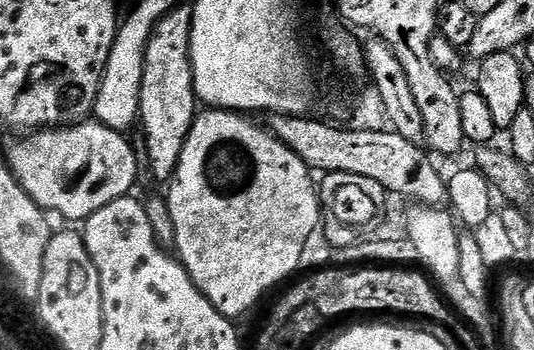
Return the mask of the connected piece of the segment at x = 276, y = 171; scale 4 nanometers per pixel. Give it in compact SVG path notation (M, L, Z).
M203 110L196 115L193 126L189 130L189 138L185 138L185 150L181 150L181 158L177 162L177 170L175 171L174 176L171 177L169 181L169 187L171 189L168 192L165 192L165 199L167 205L169 206L169 214L173 214L173 230L177 230L177 242L175 243L174 251L177 253L178 259L181 261L184 268L187 269L187 273L191 276L191 281L199 287L199 291L205 294L205 298L209 298L211 305L217 309L222 316L228 318L236 318L235 316L243 316L263 295L266 294L270 288L275 288L278 286L282 280L287 280L295 271L299 268L299 263L303 260L303 251L307 248L307 243L311 240L311 235L318 233L321 228L321 209L320 209L320 199L319 193L317 191L317 184L314 180L311 181L311 176L313 177L312 169L308 168L306 162L302 160L297 154L293 154L293 150L289 150L289 146L282 144L279 139L277 139L273 133L270 132L262 123L254 124L254 119L248 118L246 115L240 114L234 110Z

